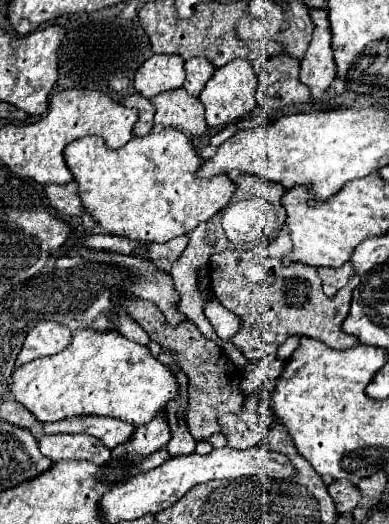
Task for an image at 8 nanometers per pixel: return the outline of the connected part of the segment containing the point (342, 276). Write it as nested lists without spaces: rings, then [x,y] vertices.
[[[348,263],[338,267],[338,269],[320,267],[318,275],[322,279],[322,291],[324,291],[324,295],[332,297],[332,295],[336,295],[336,291],[340,291],[348,283],[348,279],[352,275],[352,267],[348,267]]]

